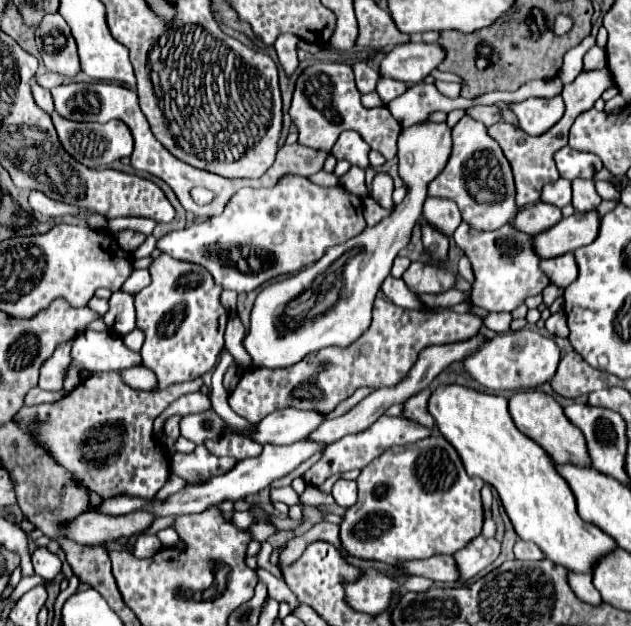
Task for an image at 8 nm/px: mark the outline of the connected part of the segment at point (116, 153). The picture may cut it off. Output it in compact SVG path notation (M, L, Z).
M57 112L51 114L55 130L59 134L59 140L63 148L75 158L75 160L119 160L133 152L133 136L131 130L121 120L111 120L107 124L79 124L61 118Z

